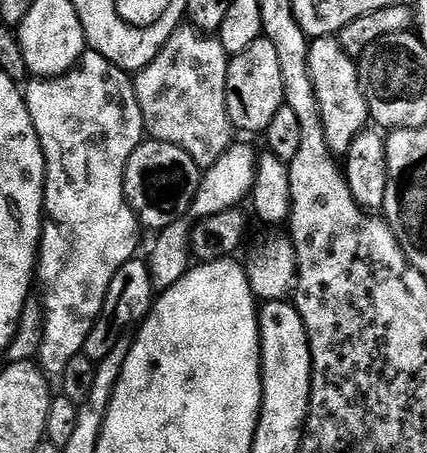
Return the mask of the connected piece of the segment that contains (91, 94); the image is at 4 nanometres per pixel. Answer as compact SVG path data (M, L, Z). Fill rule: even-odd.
M88 51L77 61L74 68L62 74L61 77L32 79L29 82L28 86L26 84L23 86L22 92L26 107L30 111L32 126L38 135L40 146L44 152L44 171L46 174L44 178L44 228L40 234L40 252L36 263L35 276L39 288L40 285L44 288L43 312L45 315L52 313L52 305L56 305L56 293L60 293L60 289L64 289L64 285L72 285L72 289L76 289L76 285L88 285L88 289L96 289L96 285L100 285L100 301L106 303L106 291L110 291L110 279L114 279L116 272L126 262L137 256L136 248L140 245L140 233L142 234L140 220L136 217L136 212L128 206L128 199L124 195L126 163L130 159L130 155L134 155L134 151L146 137L142 111L138 107L135 80L127 72L117 71L116 65L110 63L102 55ZM92 221L100 221L100 257L88 257L88 253L84 253L84 249L80 249L80 237L88 237L88 225L92 225Z

